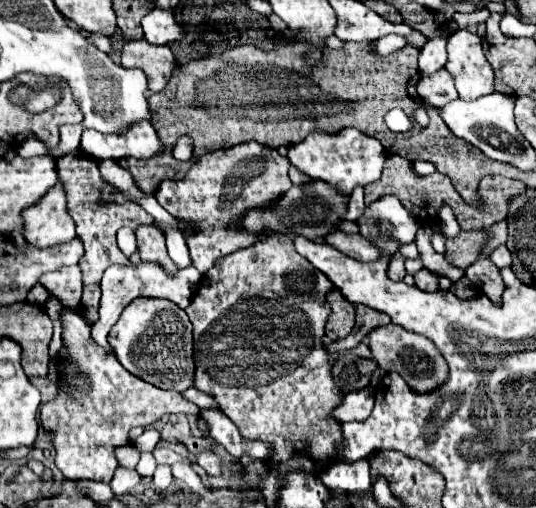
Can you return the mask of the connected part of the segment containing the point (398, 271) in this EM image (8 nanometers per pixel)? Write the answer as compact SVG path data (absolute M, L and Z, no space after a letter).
M393 257L391 263L389 263L389 269L387 269L387 275L391 281L403 281L405 277L405 265L403 265L403 259L401 257Z

